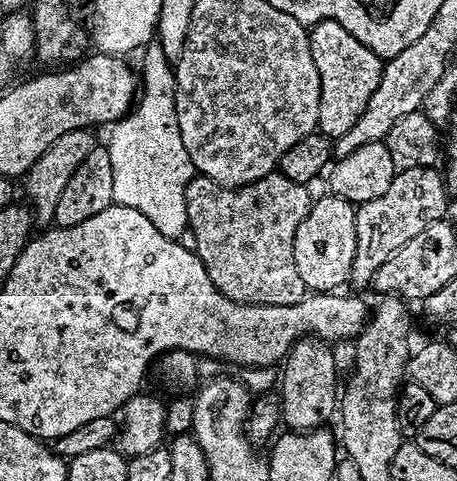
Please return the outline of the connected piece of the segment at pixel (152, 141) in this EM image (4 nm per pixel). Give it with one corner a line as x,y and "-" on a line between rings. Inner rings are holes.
158,43
143,46
143,73
138,74
135,104
121,118
110,126
111,134
105,138
109,151
109,163
113,163
113,202
116,205
133,207
133,211
141,211
161,235
182,238
188,232
185,215
185,187
196,176
193,163
189,159
189,151
185,151
185,142
181,140
181,127
177,127
177,103
175,102
175,70
173,62
165,55

